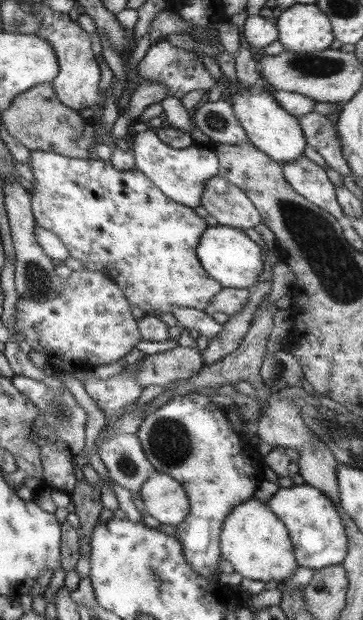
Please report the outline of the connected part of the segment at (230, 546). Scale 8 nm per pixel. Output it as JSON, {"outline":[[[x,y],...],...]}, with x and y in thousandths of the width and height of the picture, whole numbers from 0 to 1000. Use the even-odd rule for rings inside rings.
{"outline":[[[691,803],[680,810],[653,815],[620,837],[606,861],[606,892],[612,900],[634,906],[645,919],[669,932],[727,940],[758,937],[771,945],[796,940],[810,919],[818,919],[824,913],[791,850],[738,818],[738,811],[705,803]]]}

